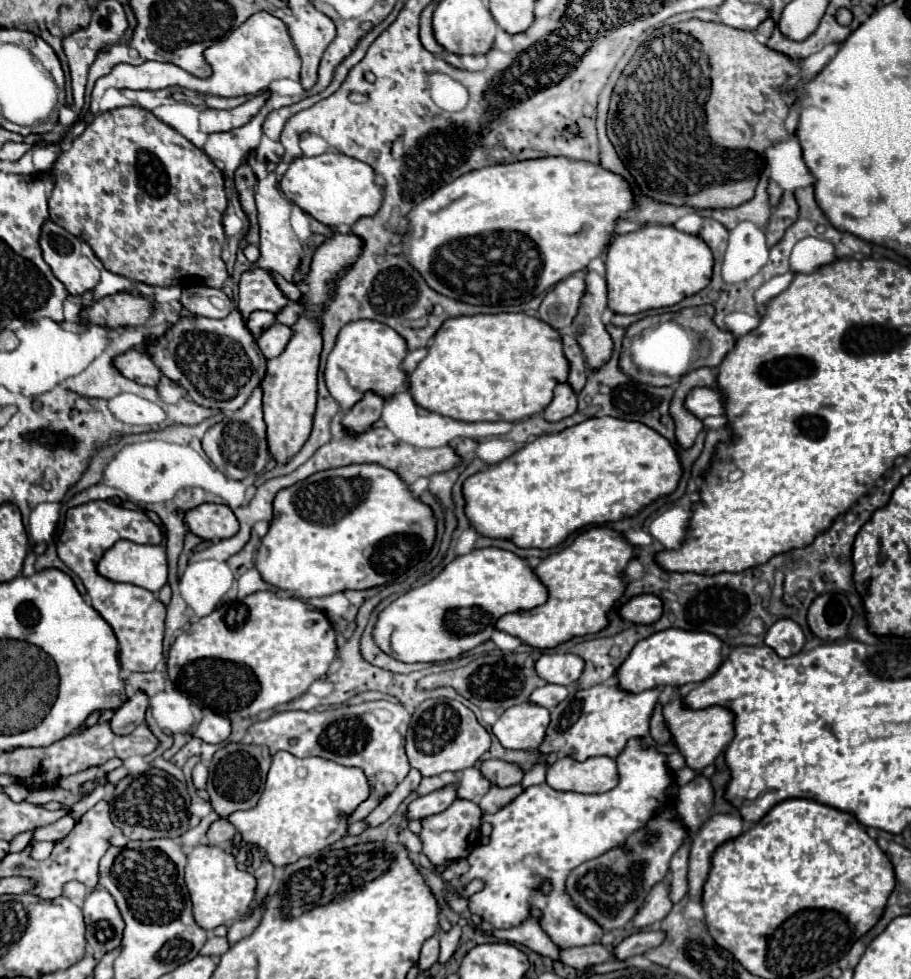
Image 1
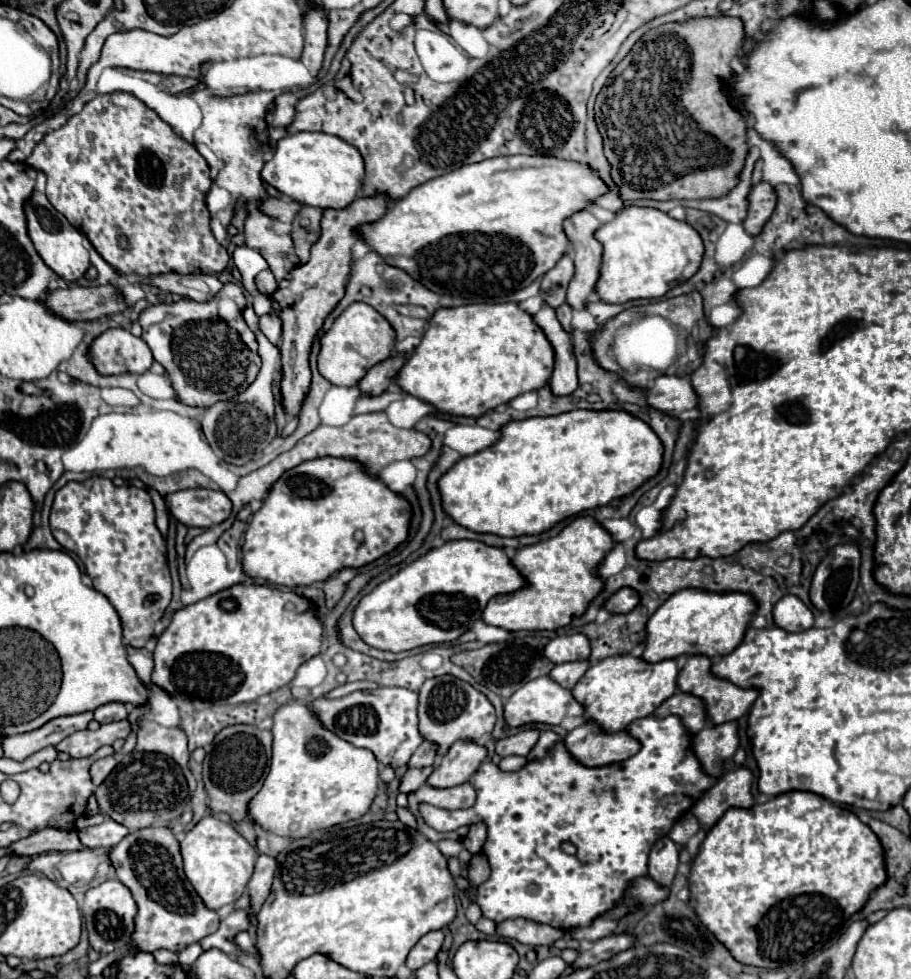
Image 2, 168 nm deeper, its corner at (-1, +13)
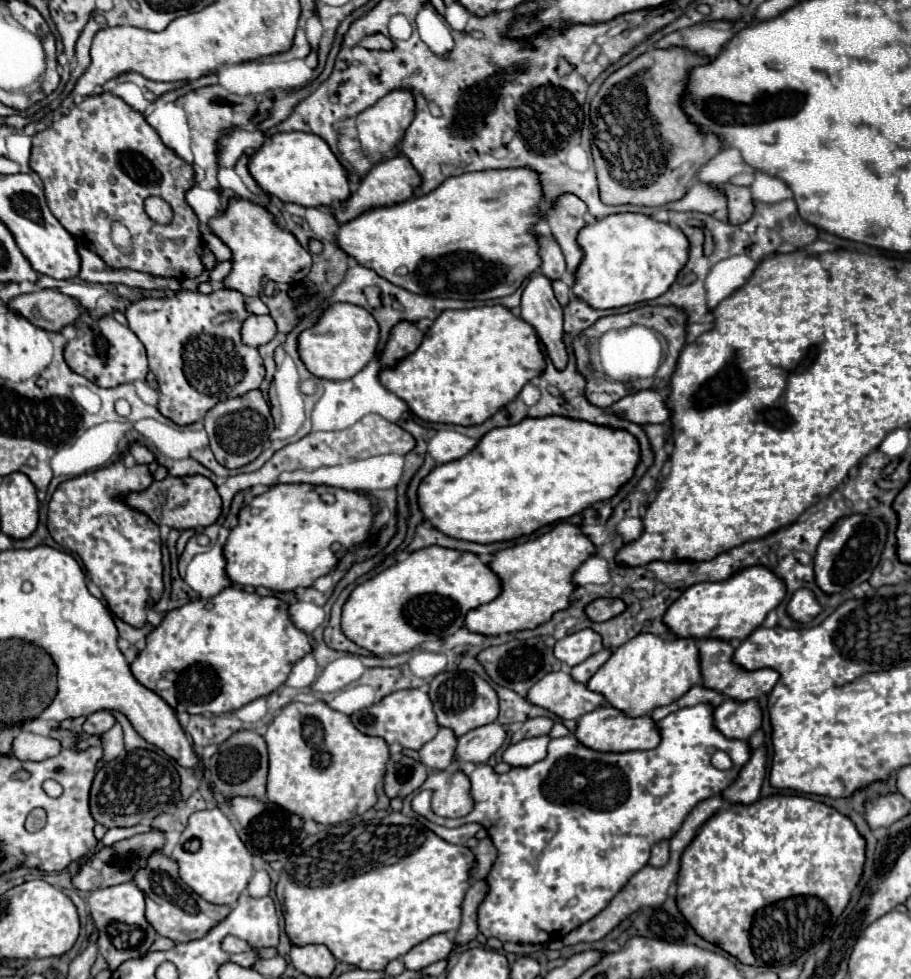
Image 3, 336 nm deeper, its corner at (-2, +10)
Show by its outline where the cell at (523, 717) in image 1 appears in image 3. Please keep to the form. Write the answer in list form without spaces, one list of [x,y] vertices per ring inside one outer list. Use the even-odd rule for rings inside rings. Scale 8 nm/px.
[[[564,670],[546,674],[530,688],[526,700],[534,706],[550,710],[562,720],[578,720],[604,704],[602,694],[590,692],[584,684],[572,682]]]

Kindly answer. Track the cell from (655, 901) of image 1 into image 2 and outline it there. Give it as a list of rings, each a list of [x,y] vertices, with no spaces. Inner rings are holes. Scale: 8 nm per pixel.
[[[663,837],[655,843],[649,853],[649,877],[655,879],[659,885],[671,885],[679,865],[679,847],[669,839]]]

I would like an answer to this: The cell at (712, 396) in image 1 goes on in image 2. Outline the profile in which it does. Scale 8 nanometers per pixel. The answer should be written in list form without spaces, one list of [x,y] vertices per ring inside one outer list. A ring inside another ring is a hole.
[[[661,375],[653,381],[653,385],[645,391],[645,399],[649,407],[679,417],[685,409],[697,407],[697,395],[687,379],[675,375]]]

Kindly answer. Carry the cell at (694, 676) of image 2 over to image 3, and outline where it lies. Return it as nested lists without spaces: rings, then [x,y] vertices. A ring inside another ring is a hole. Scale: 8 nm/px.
[[[700,640],[698,642],[698,650],[700,650],[700,672],[702,672],[702,686],[716,690],[720,694],[724,694],[726,698],[732,698],[736,702],[748,702],[754,698],[760,698],[762,694],[768,694],[776,680],[780,678],[776,670],[770,668],[762,668],[762,670],[754,670],[754,672],[746,672],[742,668],[738,668],[732,662],[732,654],[734,648],[730,642],[722,642],[722,640]]]

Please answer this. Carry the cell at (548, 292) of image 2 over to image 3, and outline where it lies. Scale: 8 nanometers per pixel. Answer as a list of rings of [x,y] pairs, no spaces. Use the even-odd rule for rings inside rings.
[[[538,236],[538,244],[540,244],[540,256],[542,256],[542,266],[538,272],[544,274],[552,282],[564,278],[566,258],[560,246],[552,238],[546,238],[546,236]]]

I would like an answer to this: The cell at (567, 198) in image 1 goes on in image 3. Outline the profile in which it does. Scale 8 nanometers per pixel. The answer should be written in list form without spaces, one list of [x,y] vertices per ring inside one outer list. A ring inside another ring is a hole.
[[[504,168],[504,170],[482,170],[482,172],[472,172],[472,174],[460,174],[456,178],[446,178],[436,190],[432,190],[426,196],[410,198],[396,206],[368,210],[360,218],[354,218],[352,222],[346,222],[344,226],[340,226],[336,238],[338,238],[340,248],[346,254],[354,256],[358,260],[358,264],[372,268],[382,278],[386,278],[392,284],[406,288],[414,294],[424,294],[424,296],[434,296],[434,298],[458,298],[458,300],[494,300],[494,298],[504,298],[504,296],[514,294],[522,286],[522,282],[528,280],[542,264],[538,234],[534,232],[534,226],[544,218],[542,200],[544,200],[542,180],[540,180],[540,174],[532,168]]]

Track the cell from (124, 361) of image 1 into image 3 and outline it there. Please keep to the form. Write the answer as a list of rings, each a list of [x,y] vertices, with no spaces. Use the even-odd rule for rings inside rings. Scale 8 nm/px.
[[[106,316],[96,322],[92,332],[82,332],[78,338],[70,340],[66,350],[64,350],[68,366],[86,376],[90,382],[102,386],[102,388],[112,388],[120,386],[124,382],[134,382],[134,380],[144,380],[148,374],[148,360],[146,360],[146,350],[144,344],[138,340],[138,336],[128,328],[118,324],[112,316]]]

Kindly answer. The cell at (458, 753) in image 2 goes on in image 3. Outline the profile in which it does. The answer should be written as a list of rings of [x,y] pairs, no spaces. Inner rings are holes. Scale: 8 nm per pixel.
[[[488,724],[476,730],[470,730],[468,734],[458,738],[454,762],[484,764],[504,744],[504,738],[506,738],[506,730],[500,724]]]

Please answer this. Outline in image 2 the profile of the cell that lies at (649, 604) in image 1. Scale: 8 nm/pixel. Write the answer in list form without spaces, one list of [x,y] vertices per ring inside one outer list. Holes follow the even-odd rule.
[[[625,587],[625,589],[619,589],[615,595],[611,595],[607,599],[603,609],[607,609],[609,613],[629,613],[637,603],[639,603],[637,591]]]

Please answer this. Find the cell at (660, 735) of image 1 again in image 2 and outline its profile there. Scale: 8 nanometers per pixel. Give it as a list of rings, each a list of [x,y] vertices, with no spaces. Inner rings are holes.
[[[677,691],[673,697],[663,701],[653,713],[653,717],[659,717],[659,719],[667,715],[679,715],[687,731],[691,731],[691,735],[697,735],[707,723],[707,709],[703,699],[683,691]]]

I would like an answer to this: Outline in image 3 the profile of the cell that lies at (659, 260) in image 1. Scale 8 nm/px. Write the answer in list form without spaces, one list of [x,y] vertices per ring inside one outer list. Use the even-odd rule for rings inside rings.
[[[646,214],[606,216],[596,224],[584,226],[584,230],[580,230],[578,234],[578,242],[586,256],[584,262],[580,262],[580,270],[576,270],[574,292],[582,302],[590,304],[592,308],[620,308],[620,306],[658,298],[674,284],[680,270],[686,266],[688,252],[690,252],[690,242],[680,228],[666,222],[658,222]]]

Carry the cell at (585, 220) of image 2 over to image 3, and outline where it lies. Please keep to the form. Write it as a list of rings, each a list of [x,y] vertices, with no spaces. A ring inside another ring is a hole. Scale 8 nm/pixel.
[[[566,194],[558,200],[556,208],[552,208],[546,218],[556,242],[560,244],[566,256],[568,272],[572,278],[584,258],[584,250],[580,248],[576,238],[578,238],[578,232],[586,226],[586,220],[584,220],[586,212],[588,208],[580,198],[576,198],[574,194]]]

